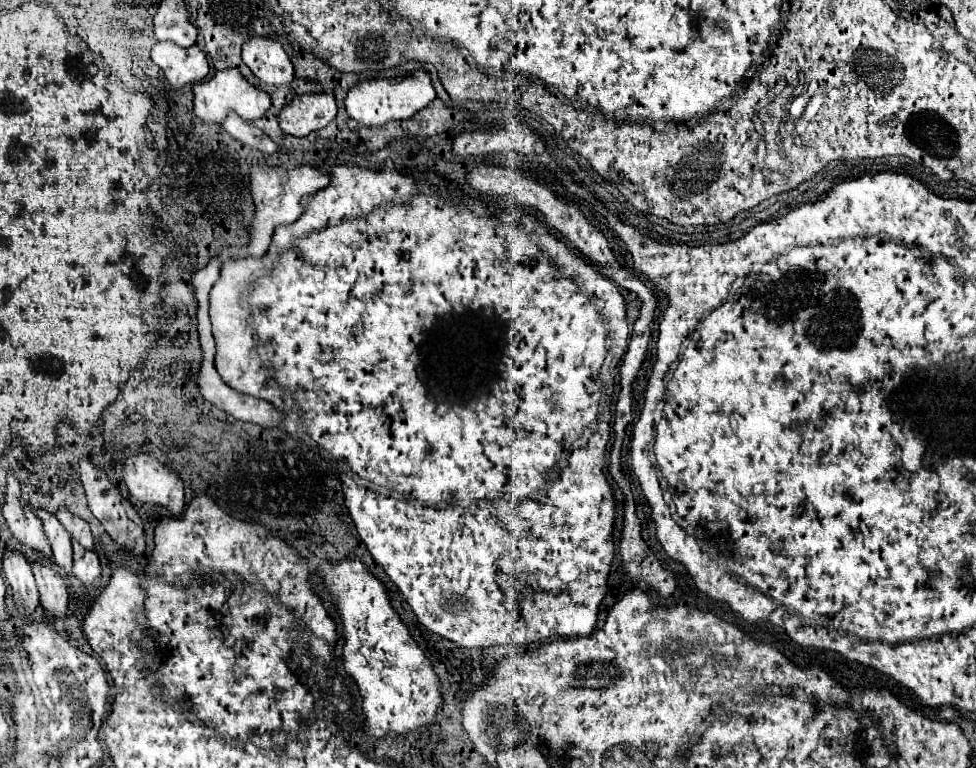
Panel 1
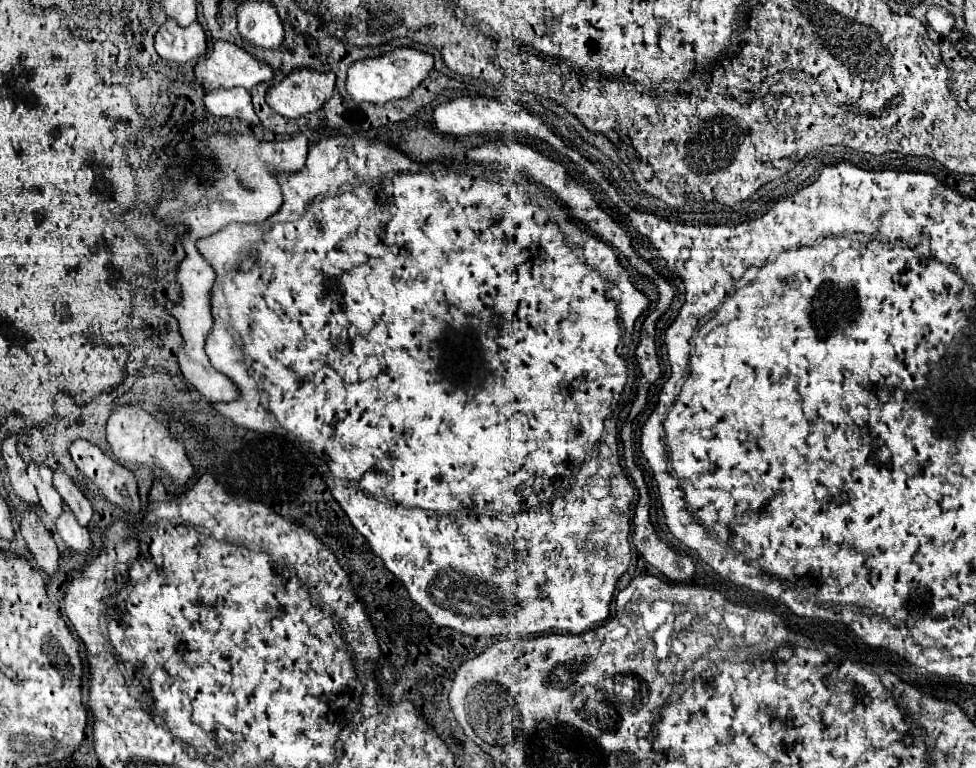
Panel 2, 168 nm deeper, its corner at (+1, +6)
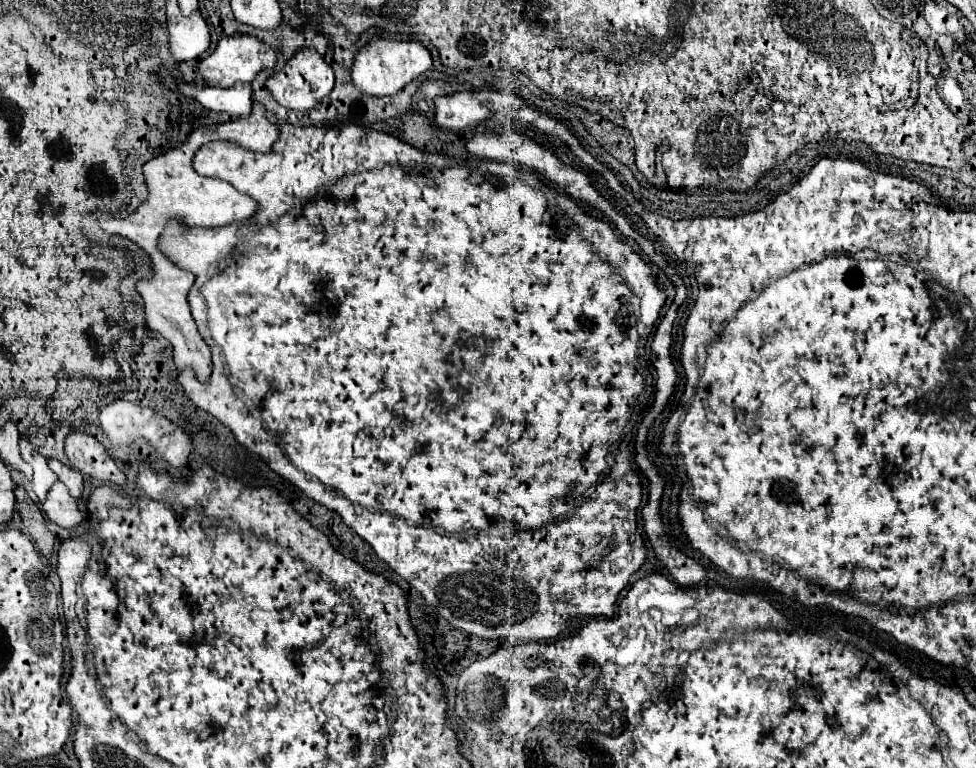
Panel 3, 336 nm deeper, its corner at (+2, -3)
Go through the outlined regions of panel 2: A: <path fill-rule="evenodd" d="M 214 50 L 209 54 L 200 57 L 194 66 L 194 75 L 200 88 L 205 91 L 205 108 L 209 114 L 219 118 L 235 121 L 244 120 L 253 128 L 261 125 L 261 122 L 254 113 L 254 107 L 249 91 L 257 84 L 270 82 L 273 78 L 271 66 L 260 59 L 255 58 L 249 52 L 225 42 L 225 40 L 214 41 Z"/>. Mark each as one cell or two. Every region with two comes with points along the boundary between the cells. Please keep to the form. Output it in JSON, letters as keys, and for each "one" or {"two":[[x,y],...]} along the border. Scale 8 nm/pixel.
{"A":{"two":[[248,91],[241,86],[236,86],[229,88],[217,87],[205,93]]}}

